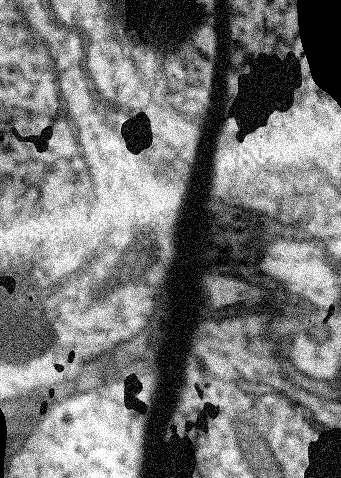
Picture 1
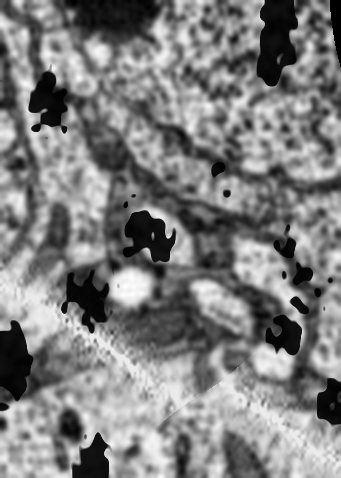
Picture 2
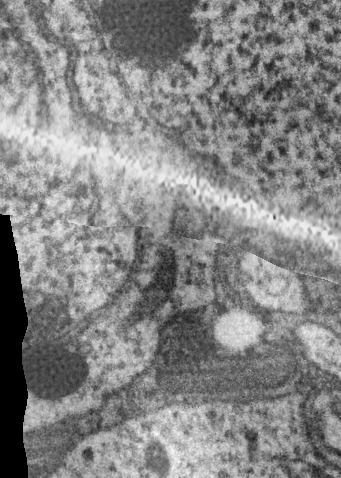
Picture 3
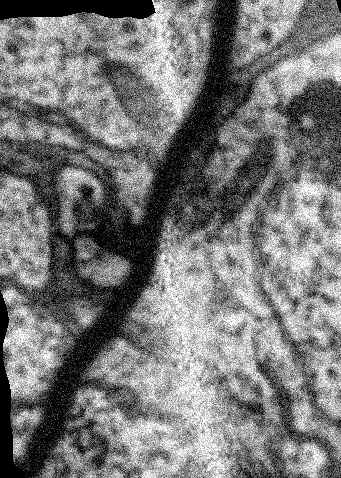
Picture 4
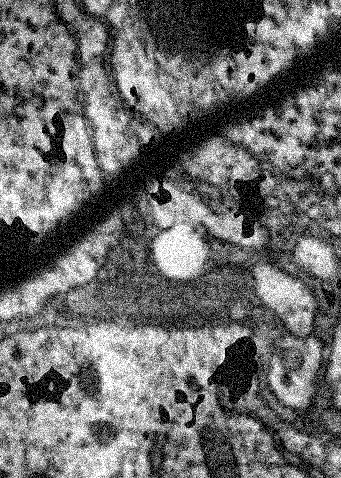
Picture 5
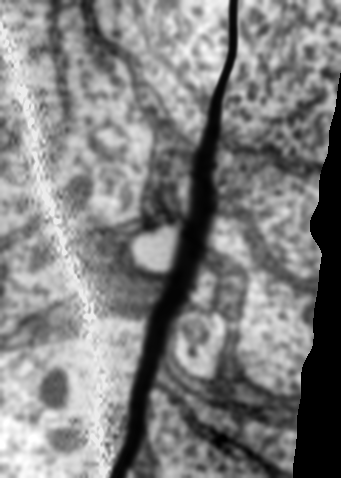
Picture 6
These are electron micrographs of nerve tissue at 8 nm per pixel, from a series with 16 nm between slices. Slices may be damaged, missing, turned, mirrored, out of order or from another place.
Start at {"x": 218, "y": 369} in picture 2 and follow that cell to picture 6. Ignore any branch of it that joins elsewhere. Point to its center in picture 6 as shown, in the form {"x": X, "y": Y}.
{"x": 200, "y": 335}

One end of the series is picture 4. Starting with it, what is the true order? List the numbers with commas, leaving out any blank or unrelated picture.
4, 5, 6, 1, 3, 2

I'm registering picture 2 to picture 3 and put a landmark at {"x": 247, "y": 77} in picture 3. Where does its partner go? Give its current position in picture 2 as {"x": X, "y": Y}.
{"x": 210, "y": 51}

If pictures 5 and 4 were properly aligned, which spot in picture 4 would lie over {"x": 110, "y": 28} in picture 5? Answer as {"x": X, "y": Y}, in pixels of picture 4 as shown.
{"x": 291, "y": 431}

